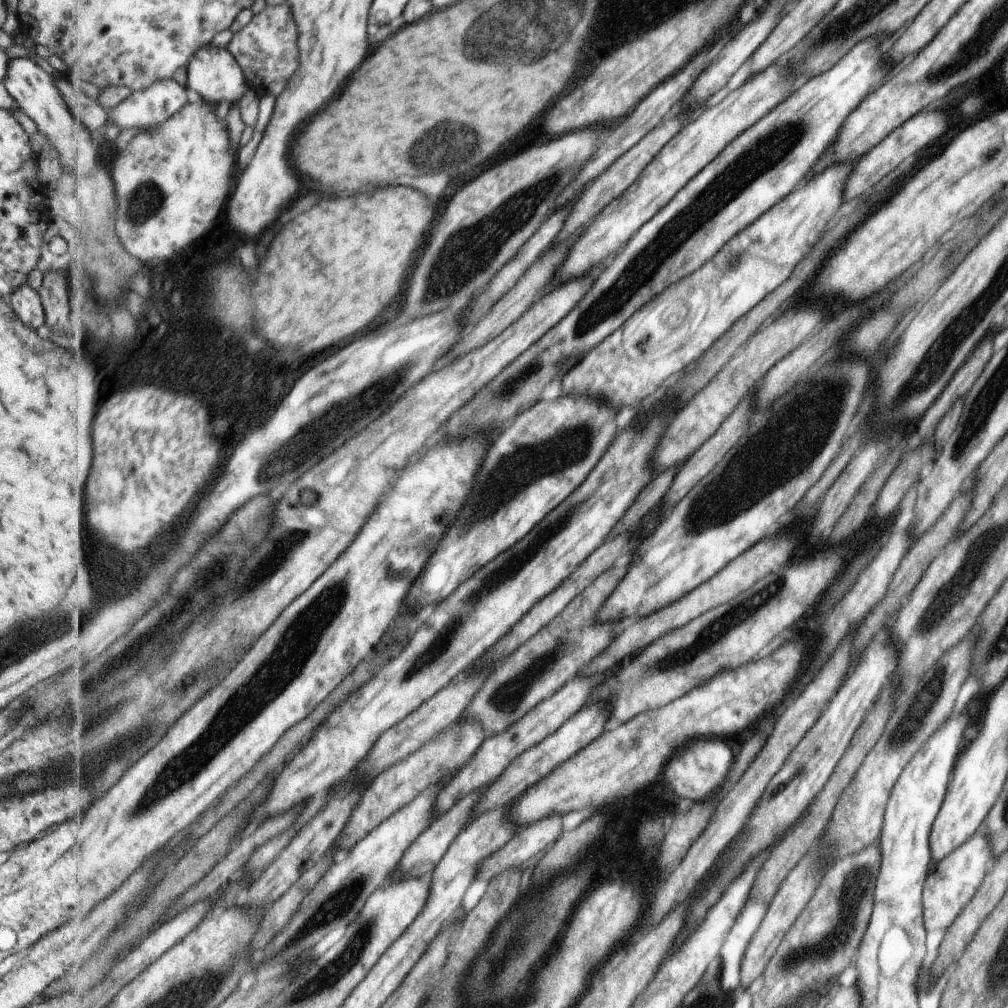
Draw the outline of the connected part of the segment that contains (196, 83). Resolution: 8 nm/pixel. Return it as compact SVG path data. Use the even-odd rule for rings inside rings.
M215 45L198 47L187 66L186 84L200 95L215 101L218 105L228 102L228 106L237 102L238 106L243 95L249 89L246 74L229 49L217 48Z

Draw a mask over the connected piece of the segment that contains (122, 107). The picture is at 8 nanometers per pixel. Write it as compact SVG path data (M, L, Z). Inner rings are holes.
M172 77L158 80L108 112L108 120L121 128L145 128L160 125L180 111L189 100L189 92Z

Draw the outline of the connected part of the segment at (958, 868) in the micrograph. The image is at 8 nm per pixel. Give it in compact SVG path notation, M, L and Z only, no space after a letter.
M984 820L979 830L971 835L965 843L957 847L945 860L941 860L929 868L921 891L922 921L925 932L947 928L969 902L976 888L979 888L991 860L995 858L988 848L983 829Z

